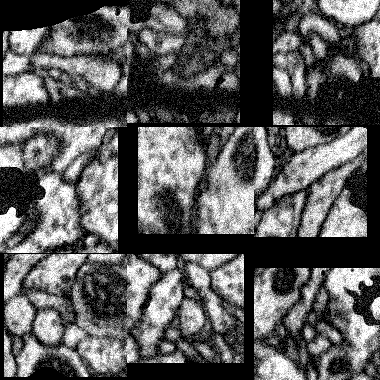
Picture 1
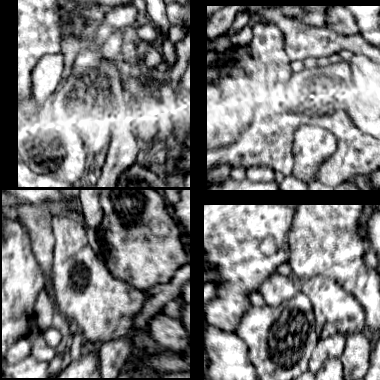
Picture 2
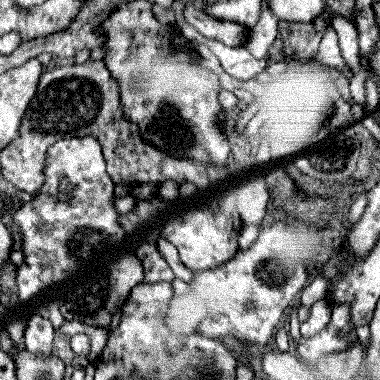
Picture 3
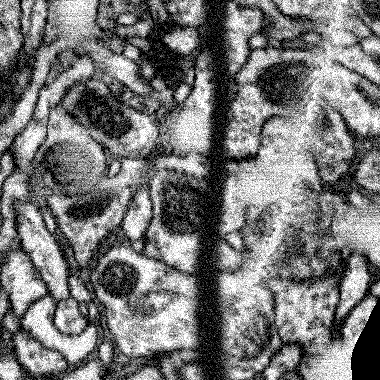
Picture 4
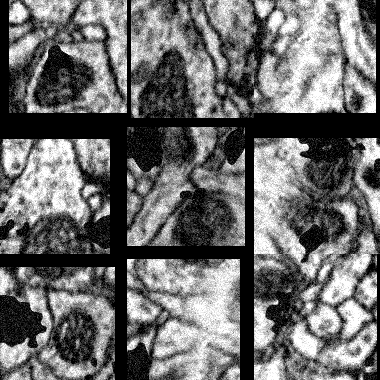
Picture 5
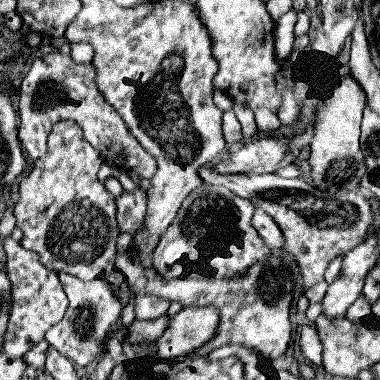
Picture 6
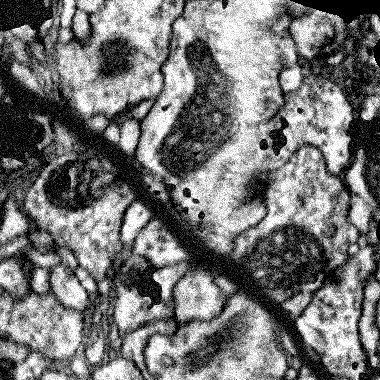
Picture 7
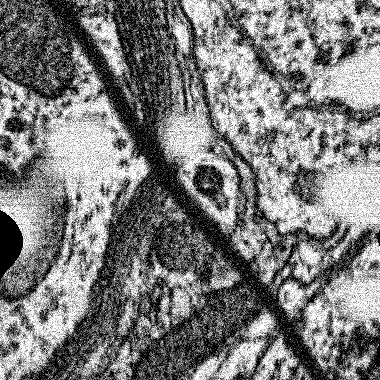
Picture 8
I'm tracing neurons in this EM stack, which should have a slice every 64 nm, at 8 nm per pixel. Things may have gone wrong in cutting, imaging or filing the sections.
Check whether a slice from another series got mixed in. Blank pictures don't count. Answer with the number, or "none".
8

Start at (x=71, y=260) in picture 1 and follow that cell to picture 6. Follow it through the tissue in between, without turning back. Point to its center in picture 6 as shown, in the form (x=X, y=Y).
(x=39, y=303)

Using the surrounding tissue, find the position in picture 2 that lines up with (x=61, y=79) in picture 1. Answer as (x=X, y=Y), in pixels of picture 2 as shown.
(x=334, y=56)

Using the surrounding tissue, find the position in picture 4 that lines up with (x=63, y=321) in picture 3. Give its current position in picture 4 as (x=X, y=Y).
(x=263, y=368)

